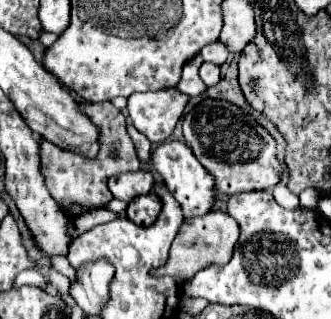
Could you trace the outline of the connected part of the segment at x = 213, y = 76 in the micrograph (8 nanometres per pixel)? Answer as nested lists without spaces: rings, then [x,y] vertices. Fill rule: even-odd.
[[[204,62],[200,68],[200,78],[204,80],[206,86],[214,86],[220,80],[220,66],[212,62]]]

